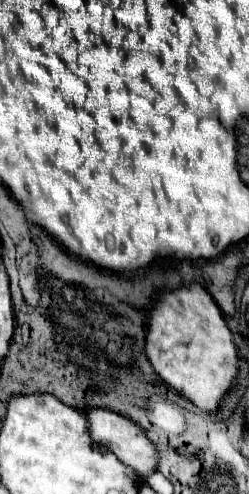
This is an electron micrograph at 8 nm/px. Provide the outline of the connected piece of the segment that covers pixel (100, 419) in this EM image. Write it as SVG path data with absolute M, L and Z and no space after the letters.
M92 409L86 413L88 423L90 423L90 433L94 437L94 443L110 449L114 455L118 455L118 459L122 463L126 463L128 467L132 467L140 477L148 477L154 471L158 471L158 455L154 445L150 443L150 439L146 437L146 433L128 417L110 411L110 409Z

